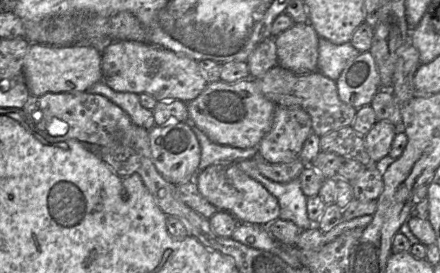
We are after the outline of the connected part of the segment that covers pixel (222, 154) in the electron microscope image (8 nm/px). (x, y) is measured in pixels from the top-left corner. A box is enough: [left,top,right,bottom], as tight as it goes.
[185,119,258,174]

